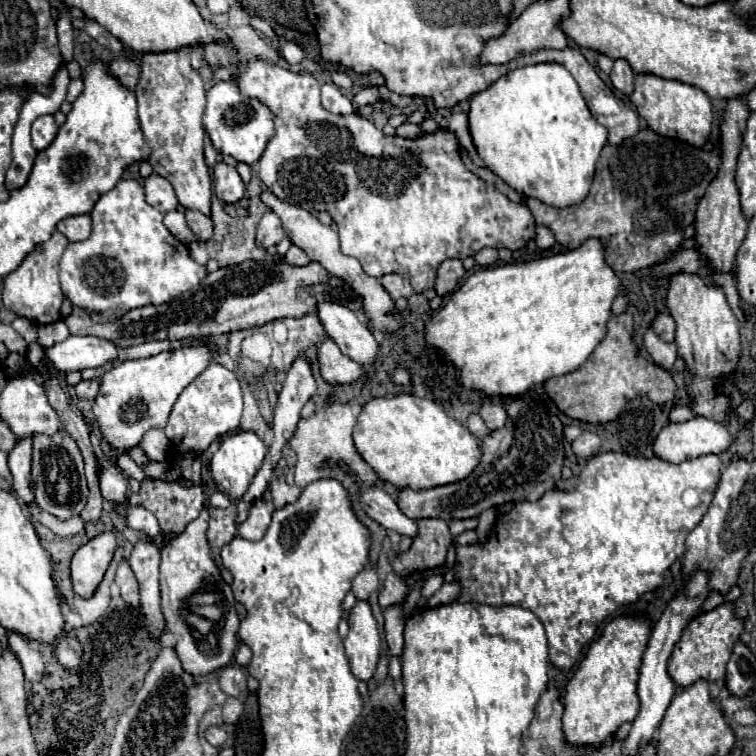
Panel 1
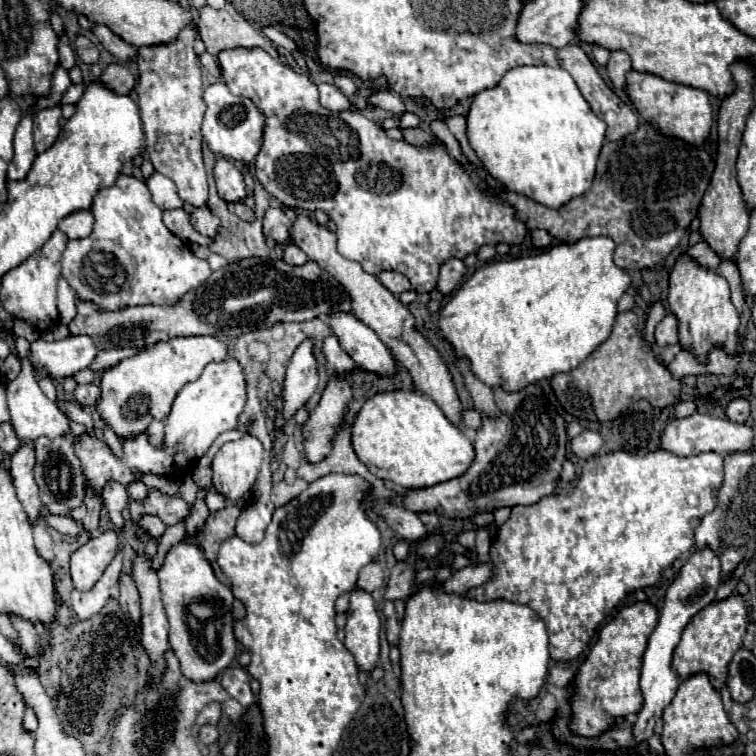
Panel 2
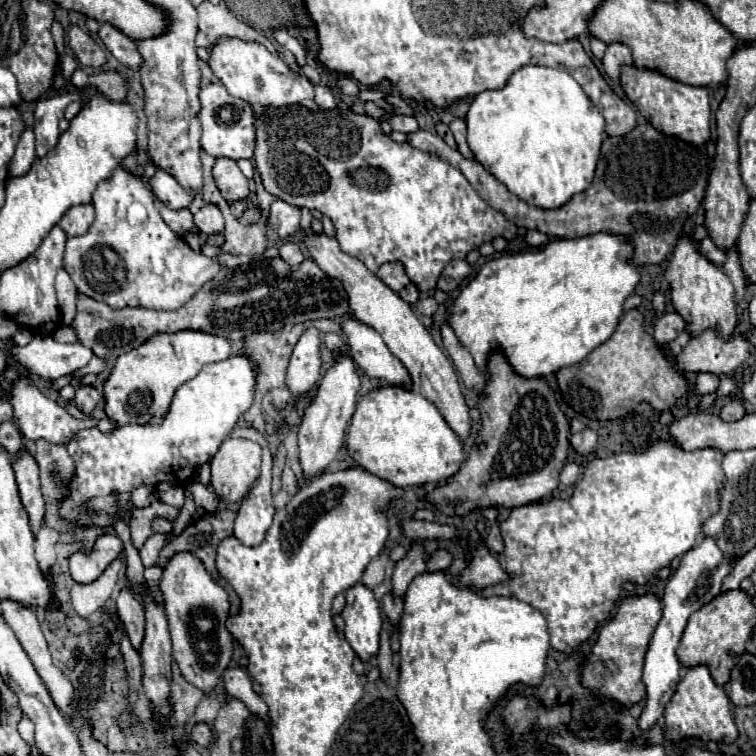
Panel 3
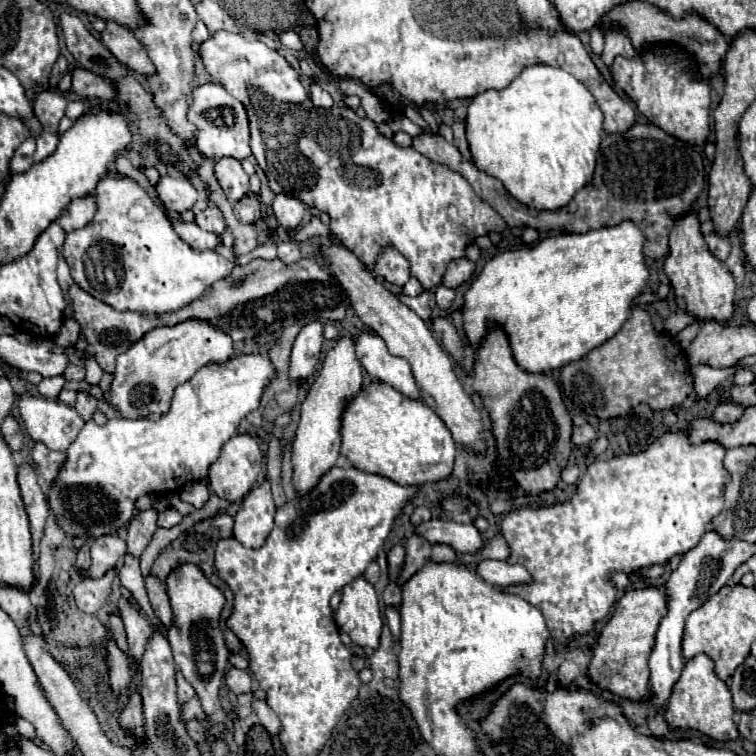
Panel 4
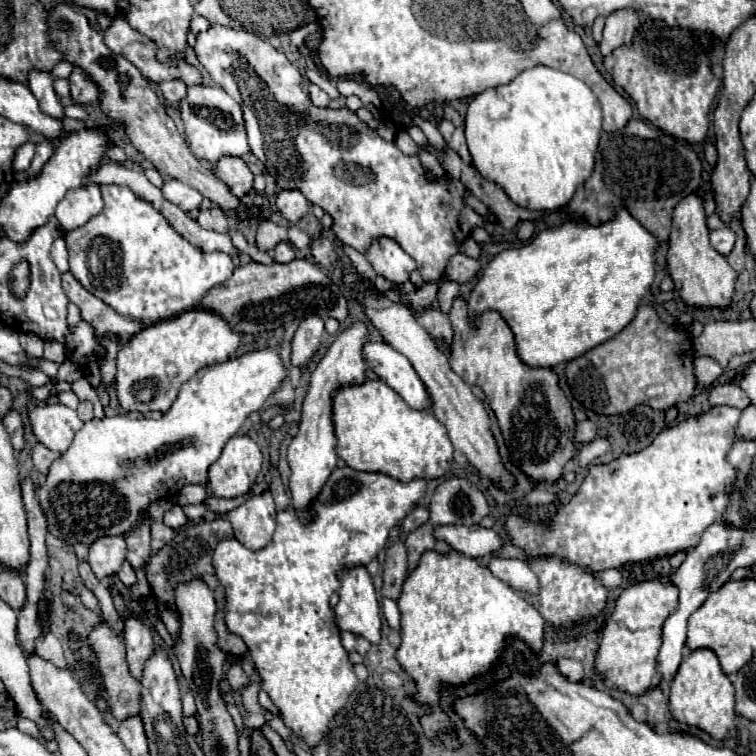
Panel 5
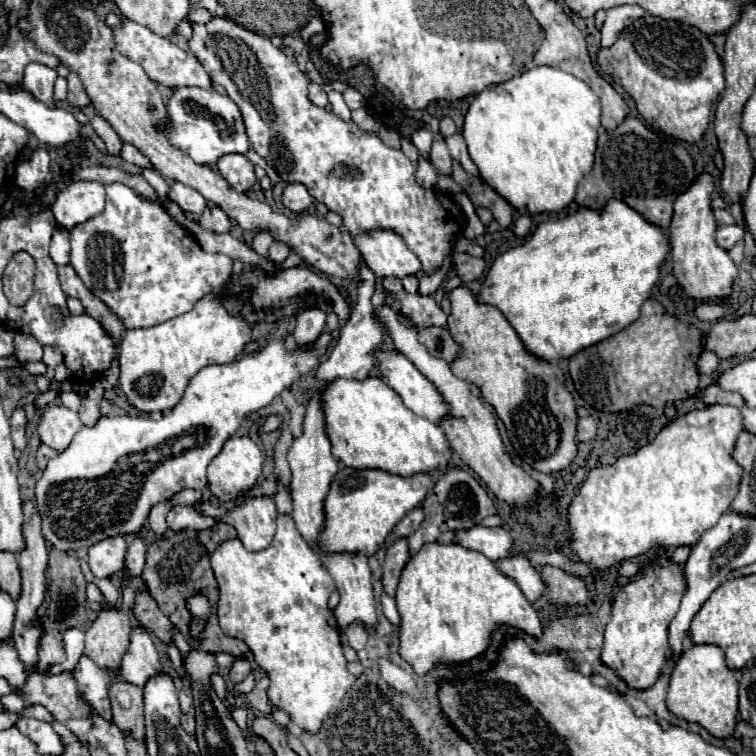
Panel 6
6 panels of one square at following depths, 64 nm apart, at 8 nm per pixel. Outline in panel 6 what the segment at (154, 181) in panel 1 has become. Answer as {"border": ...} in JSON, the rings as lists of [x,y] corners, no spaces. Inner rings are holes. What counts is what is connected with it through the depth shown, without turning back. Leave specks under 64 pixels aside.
{"border":[[[174,182],[170,186],[168,198],[174,200],[184,212],[194,212],[194,214],[202,214],[204,212],[204,196],[200,192],[196,192],[194,188]]]}

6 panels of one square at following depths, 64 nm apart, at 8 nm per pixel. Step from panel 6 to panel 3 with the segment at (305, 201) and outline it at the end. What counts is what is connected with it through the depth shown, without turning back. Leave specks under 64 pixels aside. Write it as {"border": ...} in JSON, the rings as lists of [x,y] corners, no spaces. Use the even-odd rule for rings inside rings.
{"border":[[[276,198],[270,206],[268,222],[278,232],[278,236],[284,240],[284,238],[292,236],[298,230],[298,226],[300,226],[300,208]]]}

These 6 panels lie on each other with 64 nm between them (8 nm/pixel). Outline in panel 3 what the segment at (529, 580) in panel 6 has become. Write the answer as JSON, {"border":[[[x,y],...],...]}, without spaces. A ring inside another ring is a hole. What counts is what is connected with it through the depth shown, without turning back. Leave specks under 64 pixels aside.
{"border":[[[478,544],[468,570],[464,570],[458,576],[458,584],[468,586],[468,588],[486,588],[486,586],[500,584],[508,578],[510,578],[510,574],[498,564],[498,560],[494,556],[490,556],[486,546]]]}

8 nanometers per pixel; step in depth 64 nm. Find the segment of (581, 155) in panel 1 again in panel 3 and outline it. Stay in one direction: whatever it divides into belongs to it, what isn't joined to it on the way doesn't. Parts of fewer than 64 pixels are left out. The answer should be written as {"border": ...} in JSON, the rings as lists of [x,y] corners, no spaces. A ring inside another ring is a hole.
{"border":[[[524,66],[512,74],[502,90],[486,90],[478,94],[466,114],[468,146],[474,158],[496,176],[514,196],[538,208],[560,208],[576,192],[590,186],[600,154],[604,118],[582,86],[564,70],[548,66]]]}

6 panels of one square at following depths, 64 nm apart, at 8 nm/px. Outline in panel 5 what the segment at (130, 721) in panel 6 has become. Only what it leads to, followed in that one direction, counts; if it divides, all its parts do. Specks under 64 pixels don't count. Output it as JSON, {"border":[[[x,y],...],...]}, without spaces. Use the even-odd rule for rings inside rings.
{"border":[[[104,620],[100,622],[90,634],[88,634],[88,646],[92,650],[92,654],[98,660],[98,668],[100,674],[104,678],[104,688],[108,692],[110,698],[110,708],[112,708],[112,716],[118,722],[124,722],[132,716],[140,714],[140,682],[134,680],[128,672],[128,664],[126,664],[126,644],[124,644],[124,636],[116,634],[110,624]]]}

